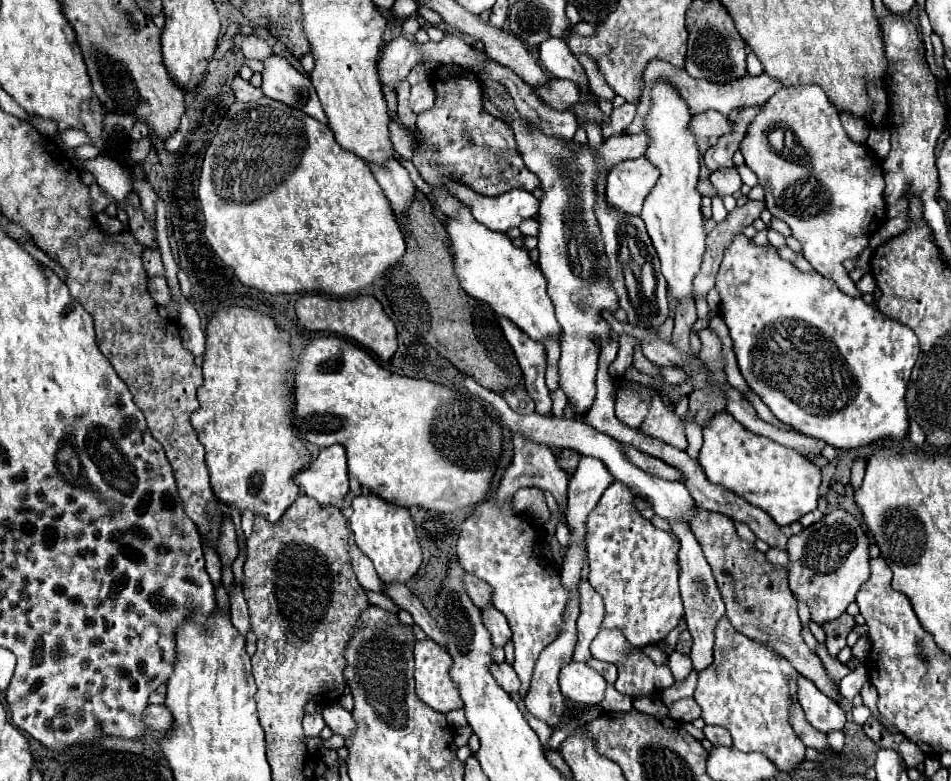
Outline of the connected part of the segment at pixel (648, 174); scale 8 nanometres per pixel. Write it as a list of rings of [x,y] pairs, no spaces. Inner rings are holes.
[[[645,156],[625,160],[607,174],[605,200],[611,208],[623,214],[639,216],[641,206],[657,178],[659,170]]]

